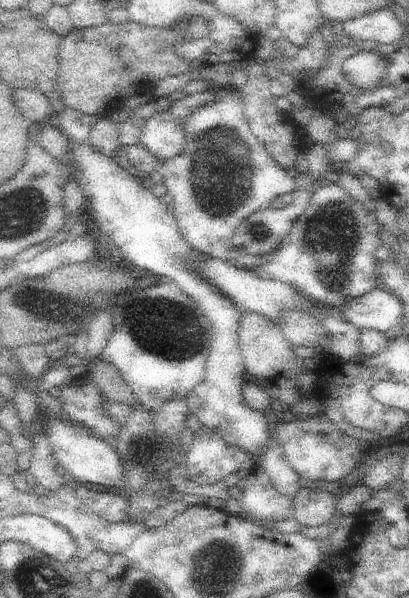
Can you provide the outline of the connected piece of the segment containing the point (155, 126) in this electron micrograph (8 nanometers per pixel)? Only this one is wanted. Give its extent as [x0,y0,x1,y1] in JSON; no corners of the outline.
[141,108,186,163]

